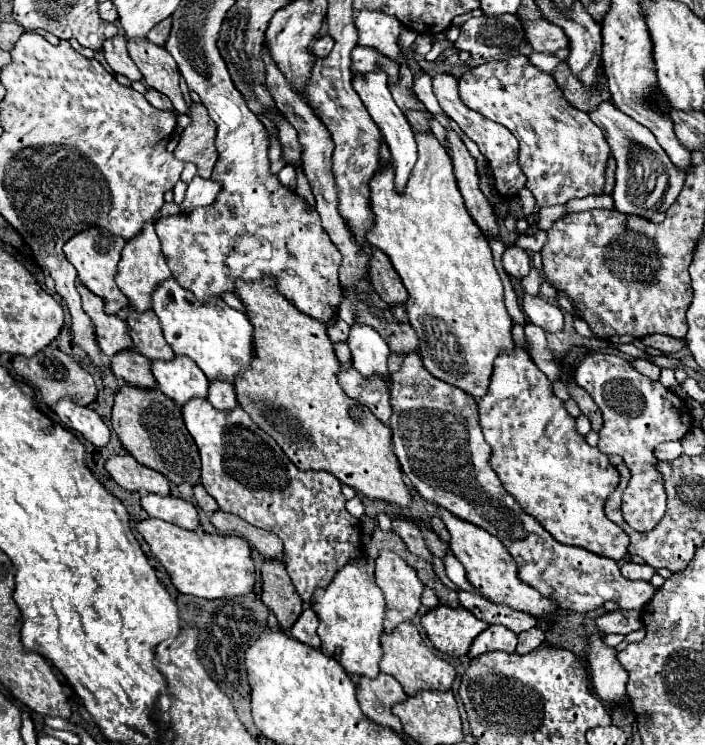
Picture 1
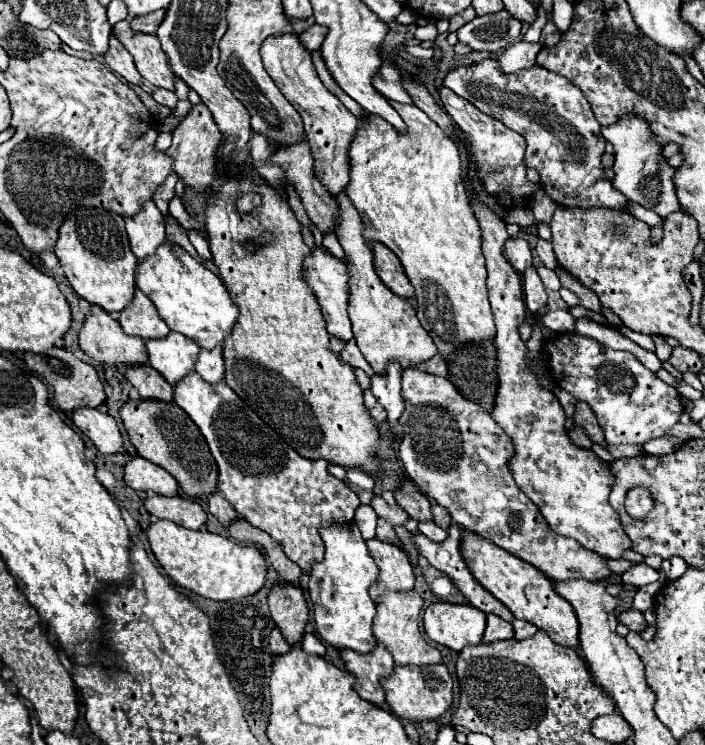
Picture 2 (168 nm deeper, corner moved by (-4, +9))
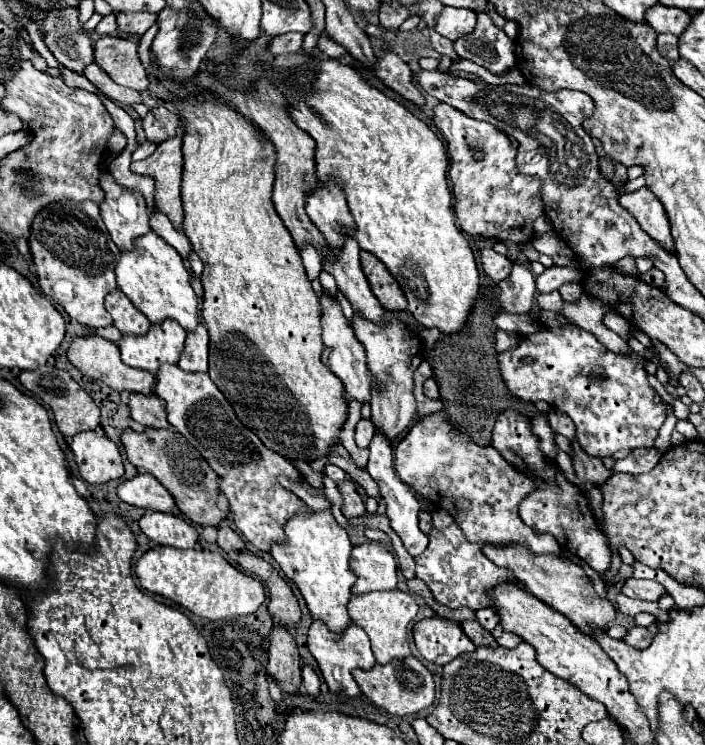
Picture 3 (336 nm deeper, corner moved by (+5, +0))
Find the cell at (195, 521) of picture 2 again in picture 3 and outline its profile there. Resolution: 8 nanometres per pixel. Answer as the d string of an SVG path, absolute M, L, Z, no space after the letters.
M145 512L139 520L139 528L155 544L175 548L195 548L199 534L191 522L181 516L165 512Z

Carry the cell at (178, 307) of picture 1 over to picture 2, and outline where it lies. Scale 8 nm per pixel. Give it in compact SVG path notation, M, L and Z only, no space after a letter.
M168 241L160 245L152 257L138 263L136 287L152 299L160 317L172 331L194 339L204 349L222 343L238 319L238 307L232 303L222 279L198 263L180 245Z

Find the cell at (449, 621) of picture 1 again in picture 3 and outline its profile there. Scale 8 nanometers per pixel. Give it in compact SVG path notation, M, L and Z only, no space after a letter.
M439 616L415 622L413 640L425 660L441 666L465 652L475 650L475 644L467 638L459 622L445 620Z

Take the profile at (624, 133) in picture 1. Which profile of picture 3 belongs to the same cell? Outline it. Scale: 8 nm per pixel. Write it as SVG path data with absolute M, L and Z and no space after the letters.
M625 182L617 184L617 196L619 204L629 210L639 226L665 250L673 252L673 238L671 238L671 226L667 222L667 214L663 210L663 204L649 188L639 188L635 192L625 190Z

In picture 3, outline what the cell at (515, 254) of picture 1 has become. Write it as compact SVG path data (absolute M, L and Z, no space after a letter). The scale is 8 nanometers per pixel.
M483 248L481 250L481 260L483 260L483 272L487 274L489 280L493 282L501 282L505 280L509 274L511 274L511 268L513 268L513 260L509 260L507 256L503 254L497 254L495 250L487 250Z

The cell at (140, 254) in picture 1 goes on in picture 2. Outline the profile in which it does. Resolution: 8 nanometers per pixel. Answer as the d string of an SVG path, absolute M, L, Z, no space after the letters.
M146 201L136 215L124 217L124 223L132 253L138 257L138 261L144 261L148 255L154 255L154 251L166 239L164 217L154 205L154 201Z

